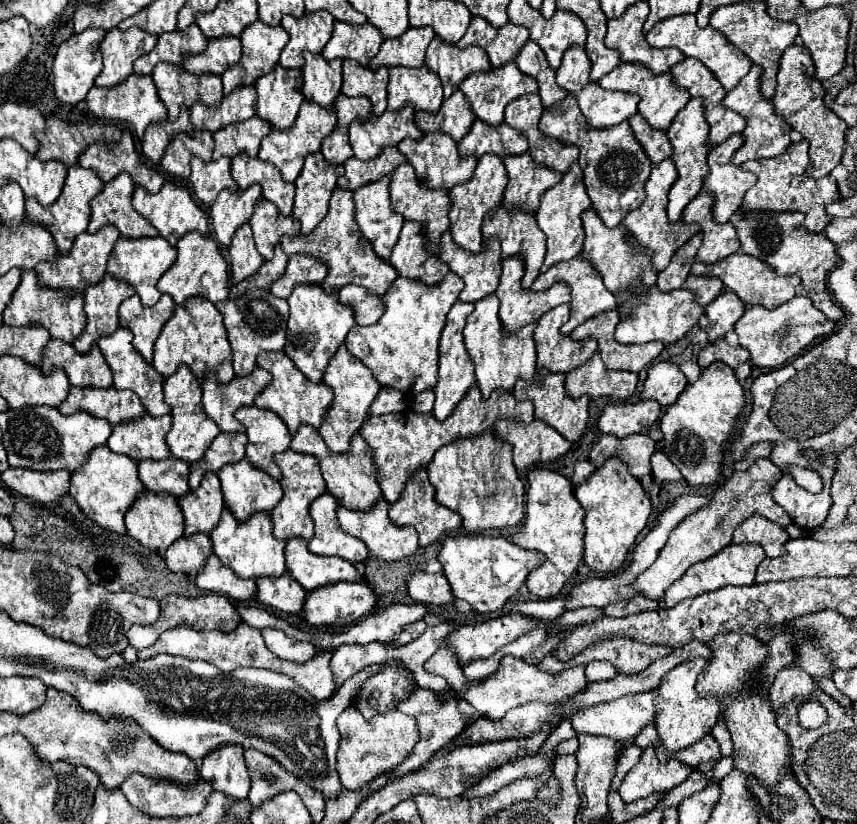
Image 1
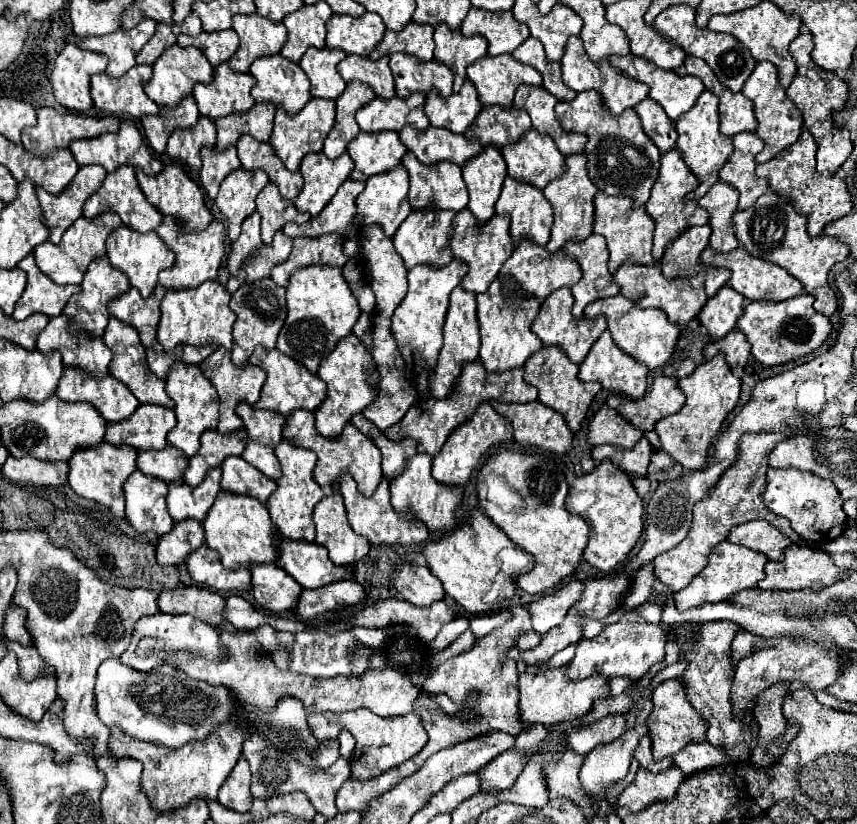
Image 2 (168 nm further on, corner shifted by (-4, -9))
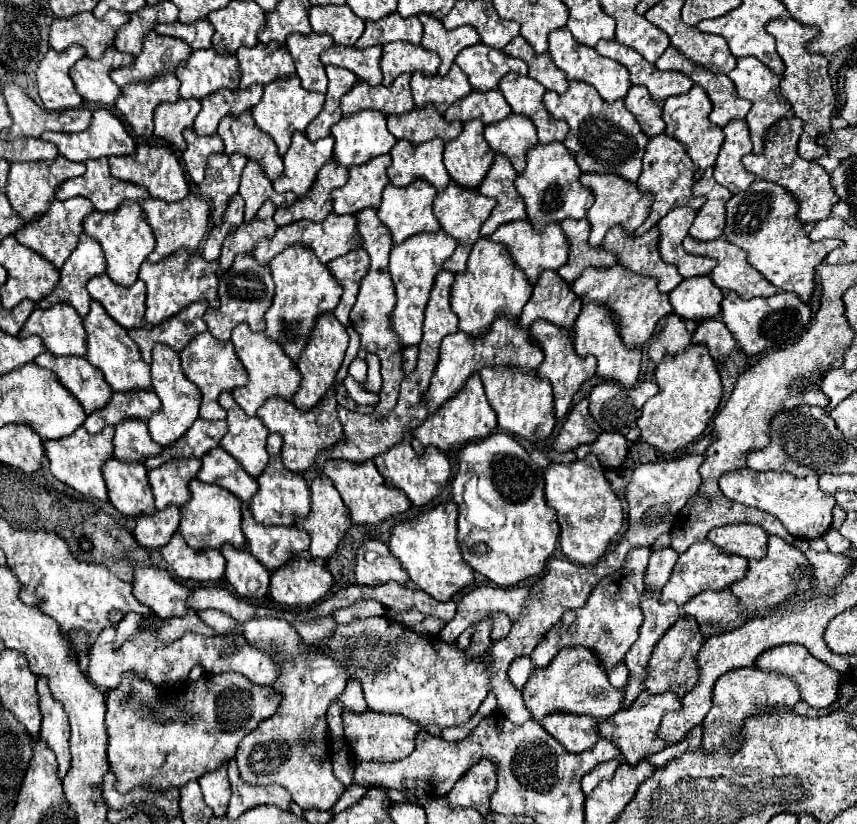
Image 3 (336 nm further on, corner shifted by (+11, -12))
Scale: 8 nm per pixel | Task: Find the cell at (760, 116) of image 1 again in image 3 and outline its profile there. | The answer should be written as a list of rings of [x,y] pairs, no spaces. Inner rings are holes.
[[[750,56],[750,58],[740,58],[736,62],[736,68],[732,72],[728,72],[728,78],[734,82],[734,86],[738,90],[738,96],[752,102],[752,108],[746,114],[746,122],[750,126],[750,138],[752,138],[752,144],[754,144],[754,150],[752,152],[758,154],[764,148],[764,132],[774,122],[778,122],[782,116],[788,116],[788,112],[790,112],[790,104],[786,102],[786,98],[780,92],[780,80],[782,80],[782,76],[780,74],[774,74],[758,58],[752,58]]]

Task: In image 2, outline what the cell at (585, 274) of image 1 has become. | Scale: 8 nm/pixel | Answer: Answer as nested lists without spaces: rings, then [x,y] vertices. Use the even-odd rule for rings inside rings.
[[[591,235],[583,243],[569,241],[565,245],[565,255],[575,259],[581,265],[583,277],[573,287],[575,289],[575,319],[581,319],[583,309],[597,299],[615,297],[619,293],[619,287],[613,281],[613,275],[607,269],[607,245],[605,239],[599,235]]]

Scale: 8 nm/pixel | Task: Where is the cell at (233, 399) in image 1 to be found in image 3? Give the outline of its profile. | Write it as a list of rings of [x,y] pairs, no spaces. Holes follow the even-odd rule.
[[[206,330],[204,334],[194,336],[192,342],[180,352],[180,364],[182,364],[182,370],[184,370],[186,378],[190,382],[194,382],[200,388],[200,392],[202,392],[200,418],[204,418],[204,420],[226,420],[226,412],[218,404],[220,392],[232,392],[234,388],[244,386],[248,382],[246,368],[238,360],[238,356],[234,352],[234,344],[230,340],[228,342],[222,342],[222,340],[214,338]]]

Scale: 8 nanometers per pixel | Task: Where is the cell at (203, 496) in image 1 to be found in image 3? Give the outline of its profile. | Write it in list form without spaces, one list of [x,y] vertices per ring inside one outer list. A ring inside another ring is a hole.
[[[172,460],[148,470],[148,484],[152,486],[156,508],[170,504],[184,506],[188,502],[188,482],[196,478],[200,464],[200,460]]]

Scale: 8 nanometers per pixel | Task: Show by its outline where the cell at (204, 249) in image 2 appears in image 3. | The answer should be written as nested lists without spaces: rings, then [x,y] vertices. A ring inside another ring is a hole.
[[[188,192],[188,196],[184,200],[178,200],[172,204],[164,202],[164,200],[148,198],[148,200],[140,200],[140,206],[144,210],[146,222],[152,226],[154,236],[156,236],[156,248],[148,256],[150,262],[164,260],[166,256],[170,256],[172,252],[176,252],[180,248],[186,248],[190,252],[198,250],[198,246],[204,240],[206,230],[208,230],[208,204],[202,196]]]

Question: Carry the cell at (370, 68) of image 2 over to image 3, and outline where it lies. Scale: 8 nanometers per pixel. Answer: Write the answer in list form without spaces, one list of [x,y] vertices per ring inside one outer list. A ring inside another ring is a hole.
[[[332,44],[328,50],[324,50],[322,64],[334,64],[352,70],[360,80],[368,82],[370,86],[376,86],[382,82],[382,72],[380,72],[380,56],[382,56],[382,46],[372,46],[372,48],[344,48],[340,44]]]

